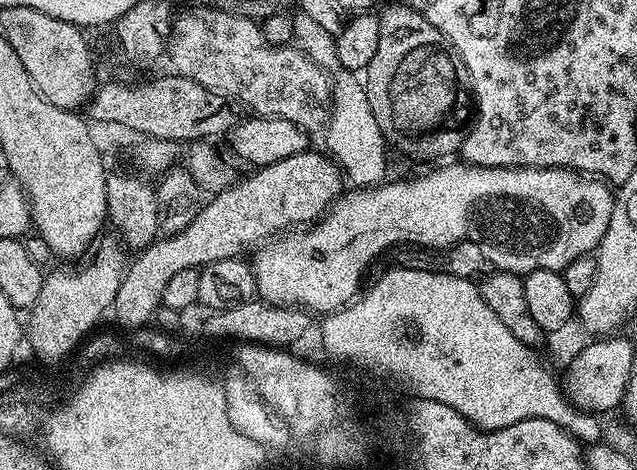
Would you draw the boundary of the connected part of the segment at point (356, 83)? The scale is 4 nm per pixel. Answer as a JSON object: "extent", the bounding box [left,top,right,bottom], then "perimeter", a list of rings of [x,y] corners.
{"extent":[323,72,387,188],"perimeter":[[[340,72],[333,81],[333,101],[323,134],[328,154],[337,160],[346,176],[351,175],[356,188],[380,186],[386,178],[387,144],[379,129],[378,121],[367,101],[366,91],[360,80],[350,72]]]}

